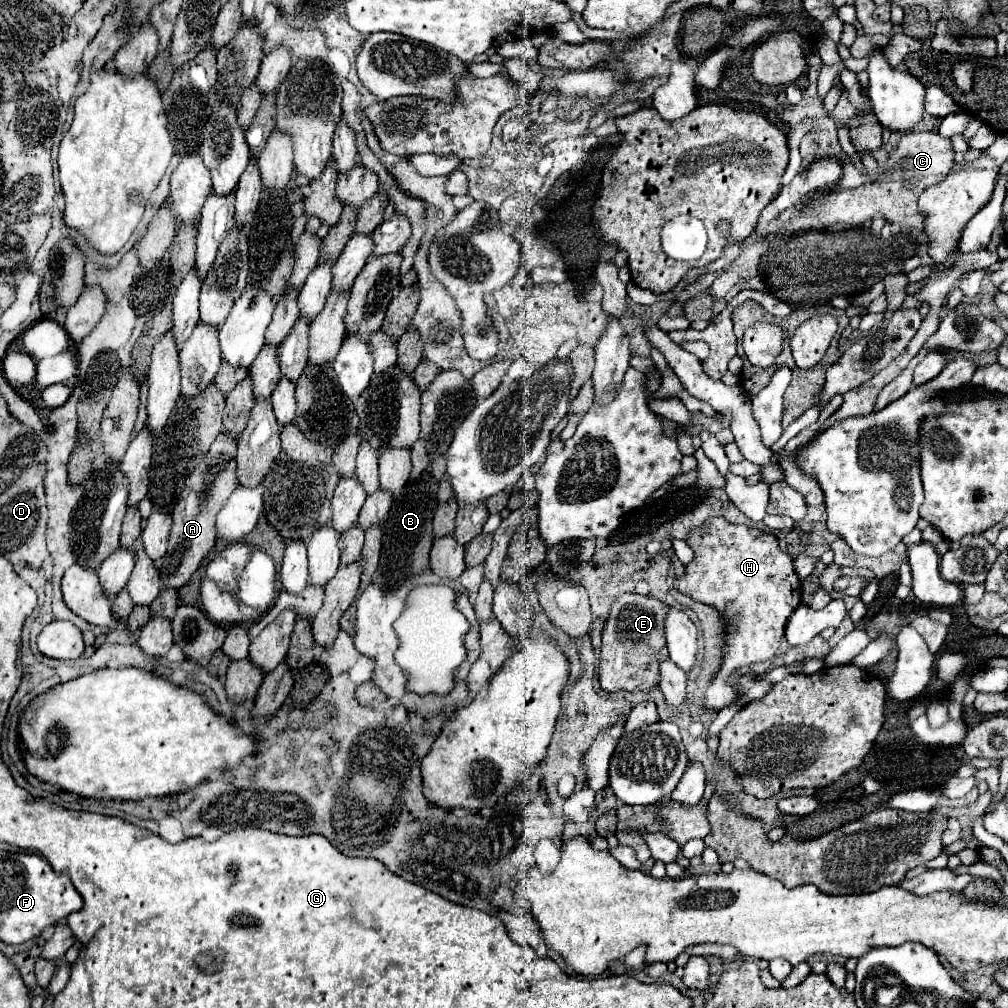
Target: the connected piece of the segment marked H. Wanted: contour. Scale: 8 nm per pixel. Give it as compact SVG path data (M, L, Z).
M722 516L694 526L686 536L686 544L694 550L694 560L684 566L682 576L676 576L674 588L716 608L722 616L726 644L722 664L700 700L706 710L722 710L738 700L732 674L738 668L766 662L778 652L786 622L802 602L802 582L794 572L792 558L778 548L774 534L730 524Z

